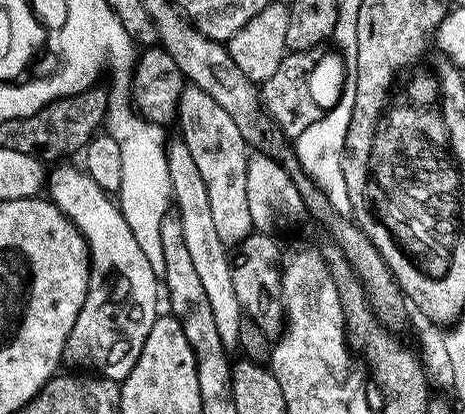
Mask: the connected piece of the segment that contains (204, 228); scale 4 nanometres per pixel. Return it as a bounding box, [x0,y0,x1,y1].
[166,136,243,352]

